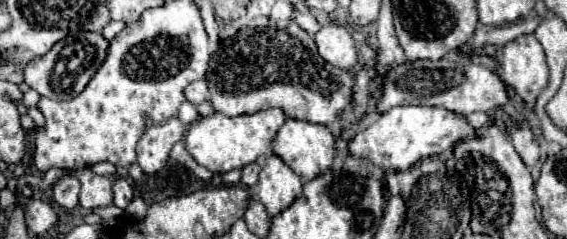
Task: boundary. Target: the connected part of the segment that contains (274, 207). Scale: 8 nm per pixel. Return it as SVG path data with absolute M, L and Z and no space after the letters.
M272 155L260 171L258 179L260 203L266 207L268 215L274 217L288 209L298 195L302 195L300 177L280 157Z

